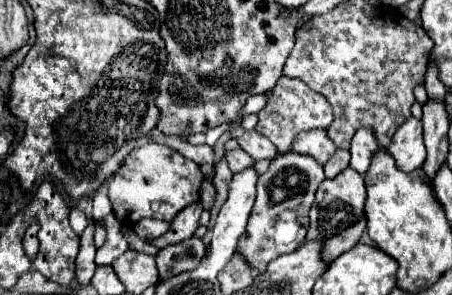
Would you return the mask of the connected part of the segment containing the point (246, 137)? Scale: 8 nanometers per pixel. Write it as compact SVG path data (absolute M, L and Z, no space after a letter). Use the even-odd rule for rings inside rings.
M240 122L232 126L232 136L240 140L240 148L244 148L254 160L274 160L278 156L278 150L274 150L274 144L266 136L256 130L242 130Z

